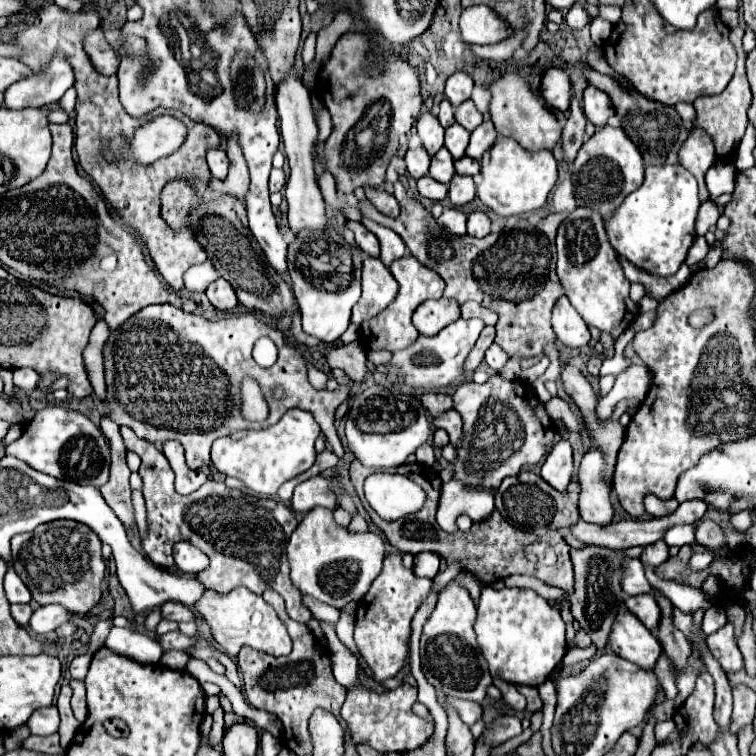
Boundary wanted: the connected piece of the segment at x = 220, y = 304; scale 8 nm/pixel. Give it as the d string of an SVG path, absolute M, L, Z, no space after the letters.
M223 278L211 282L211 284L207 286L207 292L205 292L205 294L207 294L207 298L211 300L211 304L213 304L215 308L219 308L219 310L231 310L231 308L235 308L235 304L237 304L235 290L233 290L231 284L229 284L227 280L223 280Z

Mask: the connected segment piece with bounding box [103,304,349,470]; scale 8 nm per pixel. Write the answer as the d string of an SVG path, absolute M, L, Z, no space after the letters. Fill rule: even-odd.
M155 304L139 310L135 316L127 318L115 332L111 332L109 340L103 348L105 358L105 384L107 384L107 406L109 406L109 418L115 420L119 426L129 426L139 438L149 440L157 446L161 446L167 440L179 440L185 448L187 464L191 470L207 468L211 466L211 444L221 438L229 436L237 430L245 428L265 428L265 424L275 424L281 420L281 416L289 408L301 408L315 416L315 420L321 426L321 432L325 434L329 446L337 456L343 456L343 446L335 430L335 410L339 404L349 396L347 386L339 386L335 392L329 390L315 390L307 380L307 360L303 354L289 346L285 338L265 322L261 322L255 316L231 316L217 322L205 320L197 314L187 314L181 308L173 304ZM269 336L275 346L279 348L279 358L271 368L261 368L253 356L253 344L257 338ZM245 376L251 376L259 382L265 398L269 400L269 416L265 422L247 422L241 412L241 382ZM275 386L283 386L287 396L283 400L273 400L271 392Z

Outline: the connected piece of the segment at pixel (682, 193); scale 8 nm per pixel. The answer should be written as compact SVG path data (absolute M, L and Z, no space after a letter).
M681 164L647 166L645 182L631 192L605 224L615 252L637 268L657 276L671 276L685 262L691 244L695 242L695 218L699 210L697 180Z

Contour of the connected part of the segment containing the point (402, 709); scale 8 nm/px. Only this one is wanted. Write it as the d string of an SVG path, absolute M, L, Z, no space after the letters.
M357 678L357 684L347 688L347 700L341 708L341 716L349 724L351 736L357 744L369 744L377 752L409 752L427 744L435 732L433 720L423 720L415 716L413 712L415 702L417 684L403 682L393 690L375 692Z

